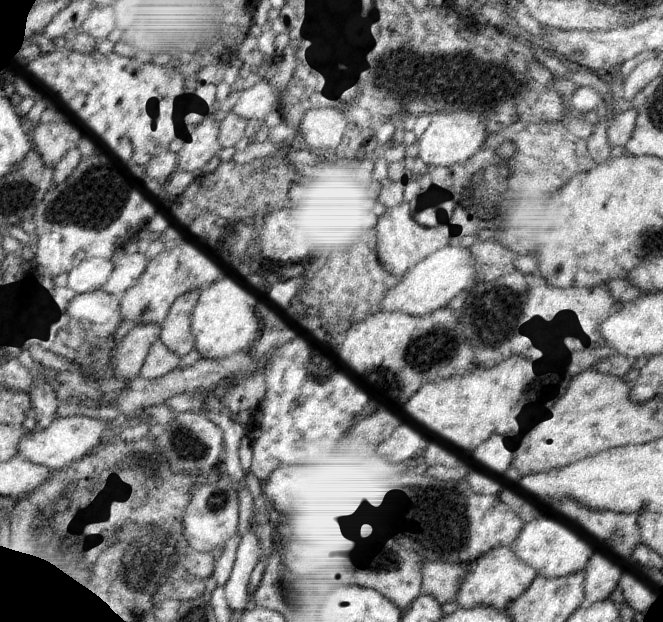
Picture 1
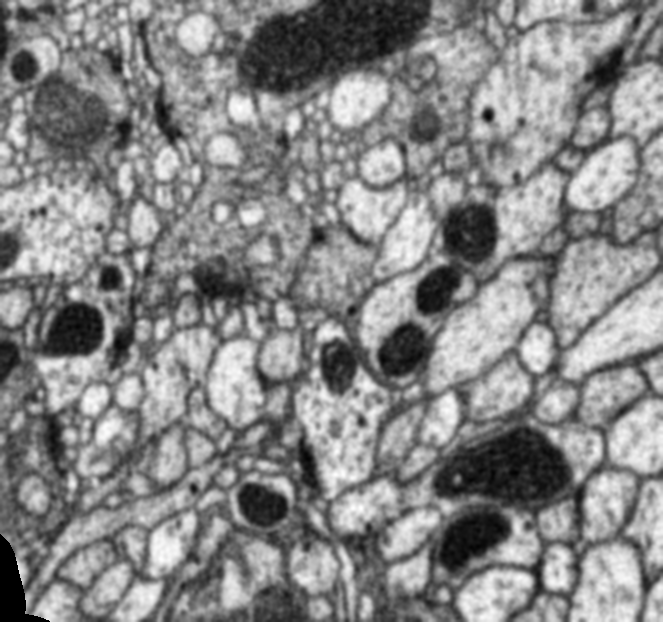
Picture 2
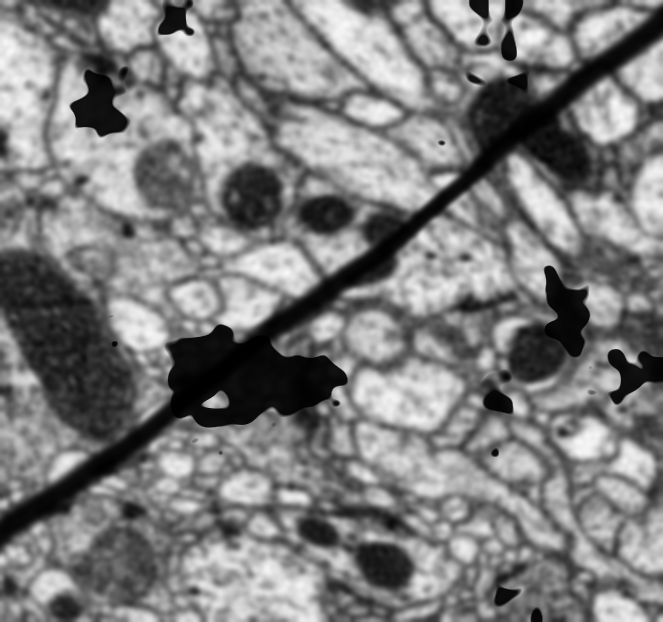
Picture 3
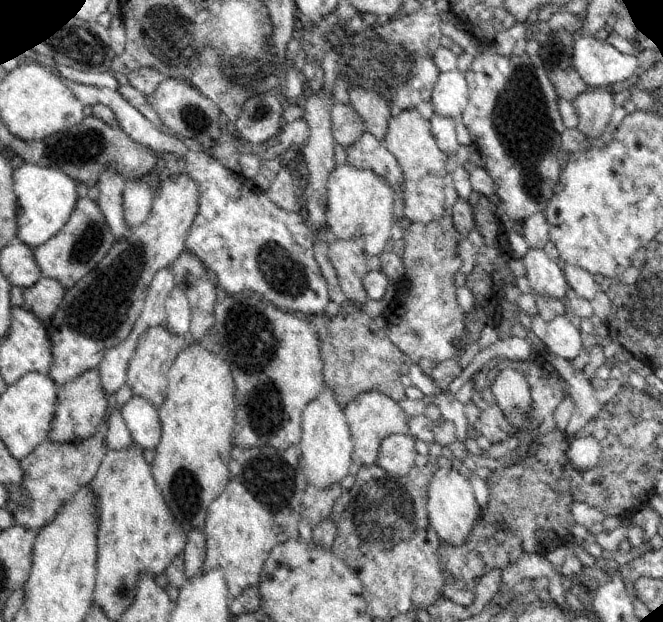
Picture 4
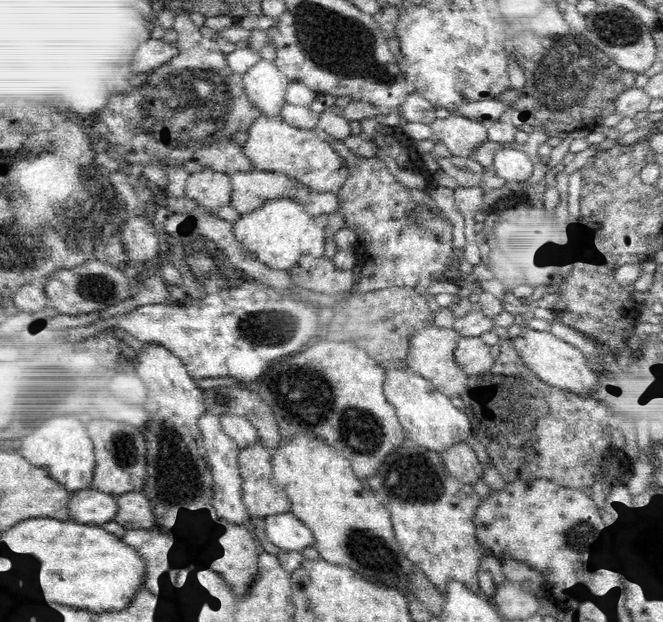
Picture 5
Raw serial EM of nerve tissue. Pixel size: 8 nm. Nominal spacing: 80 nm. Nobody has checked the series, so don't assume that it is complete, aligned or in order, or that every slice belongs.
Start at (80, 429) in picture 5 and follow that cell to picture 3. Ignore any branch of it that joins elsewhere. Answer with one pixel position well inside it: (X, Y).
(597, 106)

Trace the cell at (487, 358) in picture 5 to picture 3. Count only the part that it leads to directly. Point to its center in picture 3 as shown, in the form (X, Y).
(196, 297)

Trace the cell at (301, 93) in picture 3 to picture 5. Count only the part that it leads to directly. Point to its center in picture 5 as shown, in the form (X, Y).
(341, 618)

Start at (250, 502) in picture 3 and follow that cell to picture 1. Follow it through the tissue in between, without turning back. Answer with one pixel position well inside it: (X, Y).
(199, 146)

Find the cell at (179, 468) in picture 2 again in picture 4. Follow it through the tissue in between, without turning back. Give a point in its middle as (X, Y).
(373, 108)

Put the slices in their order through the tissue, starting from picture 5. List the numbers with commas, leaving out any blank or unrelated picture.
5, 4, 1, 2, 3

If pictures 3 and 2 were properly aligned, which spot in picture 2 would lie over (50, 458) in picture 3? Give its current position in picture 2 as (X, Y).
(218, 12)

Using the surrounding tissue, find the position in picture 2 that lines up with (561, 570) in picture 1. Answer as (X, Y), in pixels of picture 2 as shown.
(655, 457)

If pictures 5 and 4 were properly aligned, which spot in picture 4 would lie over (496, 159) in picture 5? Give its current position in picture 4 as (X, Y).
(558, 325)

